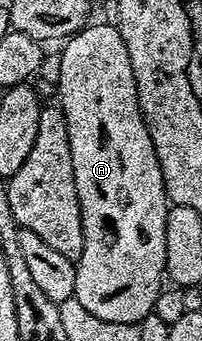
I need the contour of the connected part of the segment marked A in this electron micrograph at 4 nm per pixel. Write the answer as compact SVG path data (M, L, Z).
M88 23L63 45L63 53L59 56L59 100L58 107L63 109L65 122L69 130L69 150L73 158L73 178L77 186L77 202L81 210L81 230L83 231L83 249L81 258L75 261L75 294L74 300L81 302L93 318L101 318L105 322L138 325L146 316L152 315L155 303L165 284L165 222L169 201L163 185L161 166L157 162L157 154L153 150L153 138L149 138L149 130L143 121L143 112L139 108L137 86L133 78L133 66L129 62L129 50L125 50L125 42L121 38L118 27L111 24Z

